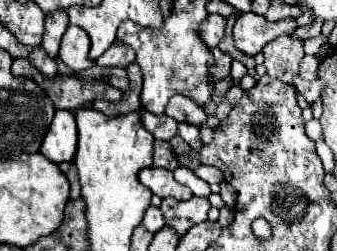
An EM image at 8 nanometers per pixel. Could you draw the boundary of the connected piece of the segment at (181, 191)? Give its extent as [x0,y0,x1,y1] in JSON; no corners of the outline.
[139,167,193,201]

